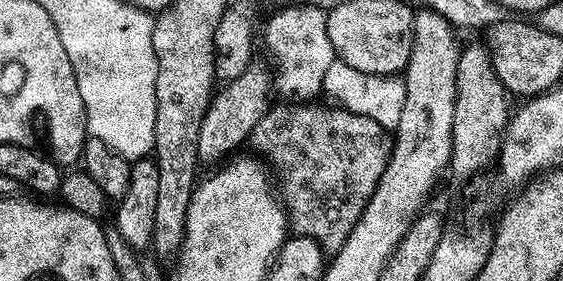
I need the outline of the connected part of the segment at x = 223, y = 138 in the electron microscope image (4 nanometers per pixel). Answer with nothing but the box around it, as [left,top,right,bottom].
[197,68,271,161]

